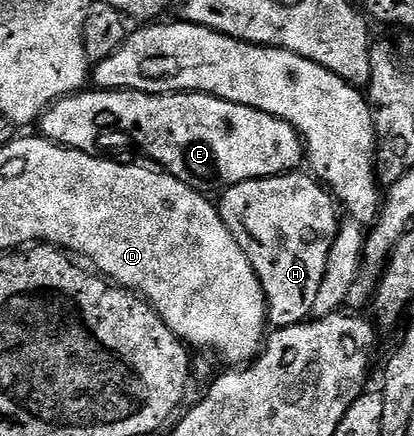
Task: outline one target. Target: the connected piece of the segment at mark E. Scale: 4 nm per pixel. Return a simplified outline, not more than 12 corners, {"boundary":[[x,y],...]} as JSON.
{"boundary":[[74,92],[40,135],[130,136],[198,190],[284,176],[291,125],[206,92]]}

